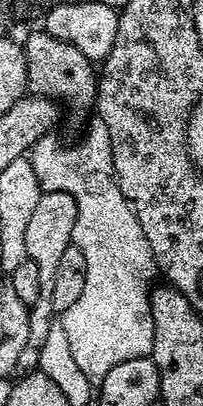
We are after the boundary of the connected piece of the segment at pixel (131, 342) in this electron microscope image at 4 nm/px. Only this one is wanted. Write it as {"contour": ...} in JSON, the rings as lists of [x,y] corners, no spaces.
{"contour":[[[94,119],[94,122],[87,127],[86,134],[84,134],[75,145],[65,145],[64,142],[57,141],[54,135],[41,137],[41,139],[34,144],[33,149],[29,150],[28,158],[32,165],[32,170],[36,173],[36,179],[39,180],[39,187],[42,191],[67,192],[68,195],[72,195],[76,201],[78,210],[76,211],[75,227],[72,228],[71,242],[76,247],[80,247],[80,251],[84,255],[86,278],[84,279],[84,291],[81,292],[80,299],[76,299],[76,303],[72,303],[72,307],[68,307],[68,311],[61,314],[60,323],[64,327],[64,335],[68,335],[68,347],[72,347],[72,359],[76,359],[76,364],[80,366],[80,371],[84,371],[84,375],[89,377],[91,382],[98,383],[101,382],[104,375],[108,375],[108,371],[112,371],[112,367],[116,367],[116,363],[124,363],[128,359],[136,359],[137,357],[150,357],[154,352],[154,320],[150,314],[150,294],[152,292],[150,280],[156,277],[154,256],[150,250],[148,239],[136,219],[136,215],[130,209],[130,204],[124,199],[124,195],[118,186],[118,181],[114,177],[112,143],[108,135],[108,127],[104,127],[104,123],[100,119]]]}

